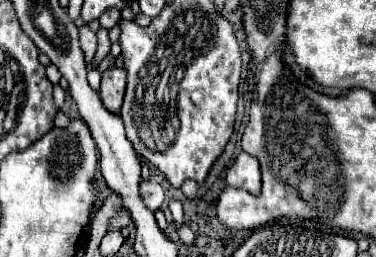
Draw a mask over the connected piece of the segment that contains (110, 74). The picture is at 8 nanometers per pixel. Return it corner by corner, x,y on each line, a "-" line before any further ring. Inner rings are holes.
109,67
103,73
103,81
101,81
101,91
99,97
103,101
103,105
111,111
111,113
119,113
121,105
123,105
123,97
125,97
125,83
127,83
127,73
123,67

